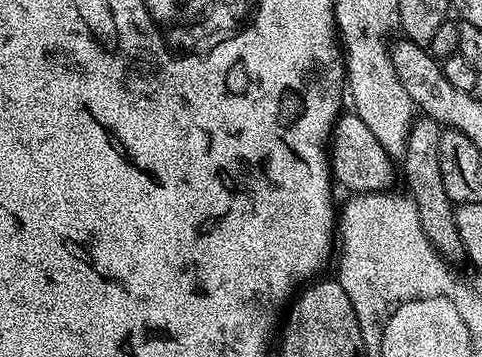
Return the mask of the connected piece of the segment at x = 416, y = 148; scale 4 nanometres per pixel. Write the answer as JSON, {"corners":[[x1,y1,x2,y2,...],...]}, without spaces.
{"corners":[[421,114,410,123,409,133,405,139,403,155,399,162,399,172,405,175,407,195,415,202,419,210,421,225,429,239,437,245,446,257,454,258,462,255,459,230,456,228,455,205,447,198,443,190,443,180,439,174,439,138,443,131,442,125,435,118]]}

